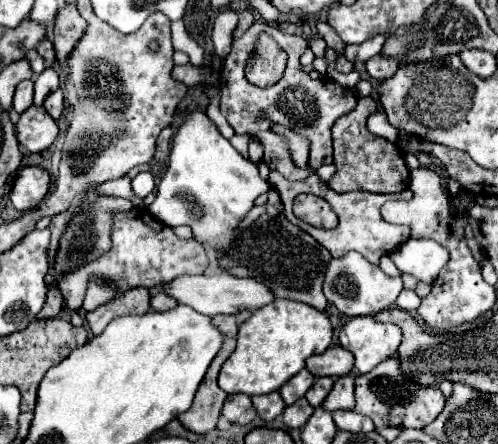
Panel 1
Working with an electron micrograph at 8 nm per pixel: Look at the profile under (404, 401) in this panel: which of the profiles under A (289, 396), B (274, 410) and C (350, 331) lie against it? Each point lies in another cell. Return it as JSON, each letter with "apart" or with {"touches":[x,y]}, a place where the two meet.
{"A":"apart","B":"apart","C":{"touches":[375,367]}}

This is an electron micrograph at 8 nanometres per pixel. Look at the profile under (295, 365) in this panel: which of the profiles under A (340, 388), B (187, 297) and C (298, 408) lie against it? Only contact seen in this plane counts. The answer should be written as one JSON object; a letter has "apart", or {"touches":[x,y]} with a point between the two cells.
{"A":"apart","B":{"touches":[264,305]},"C":"apart"}

